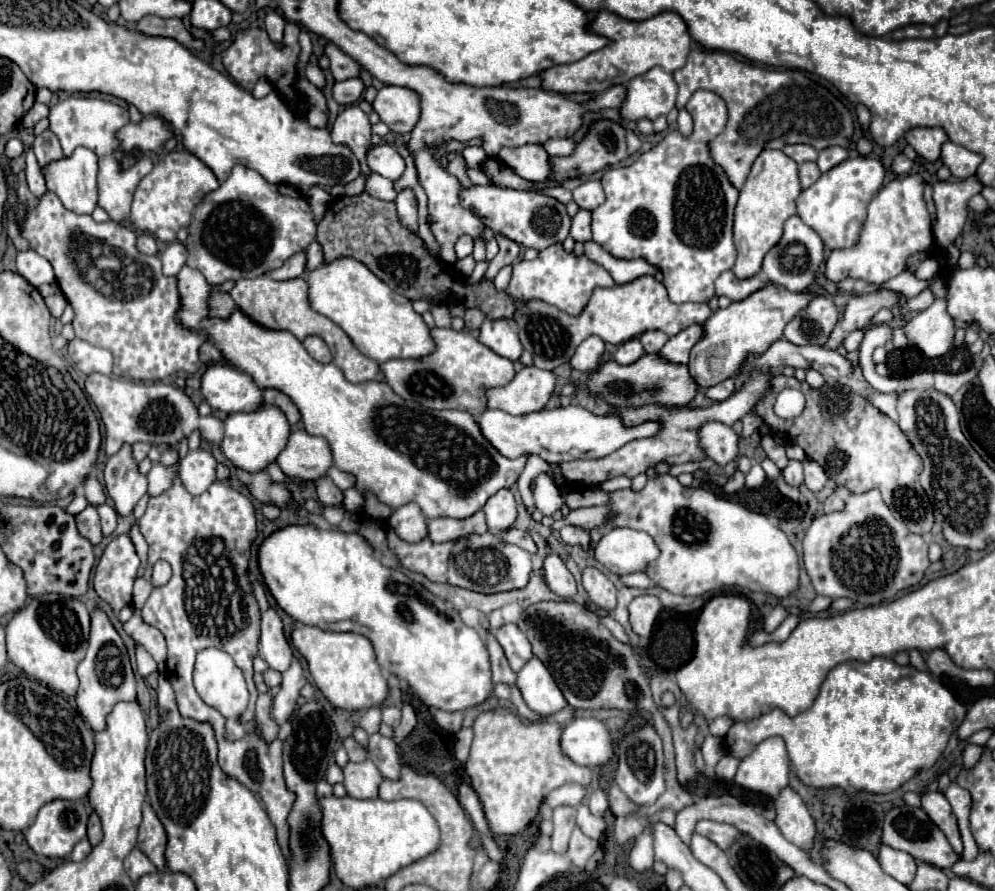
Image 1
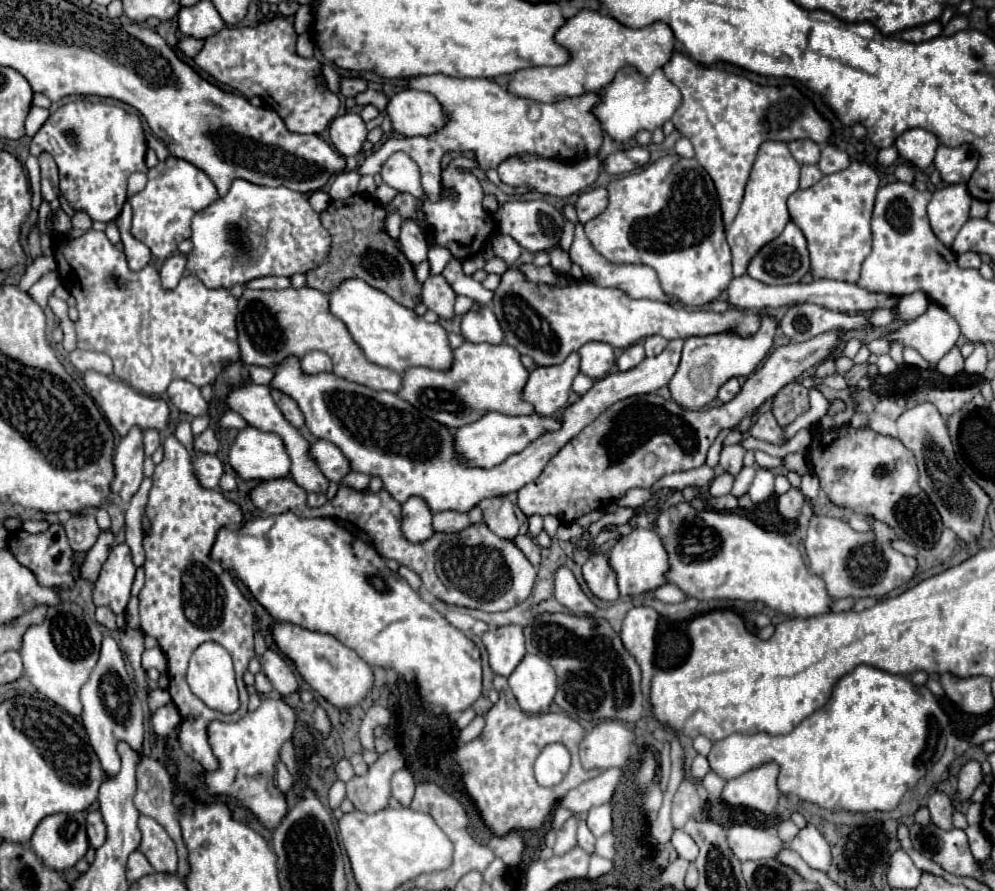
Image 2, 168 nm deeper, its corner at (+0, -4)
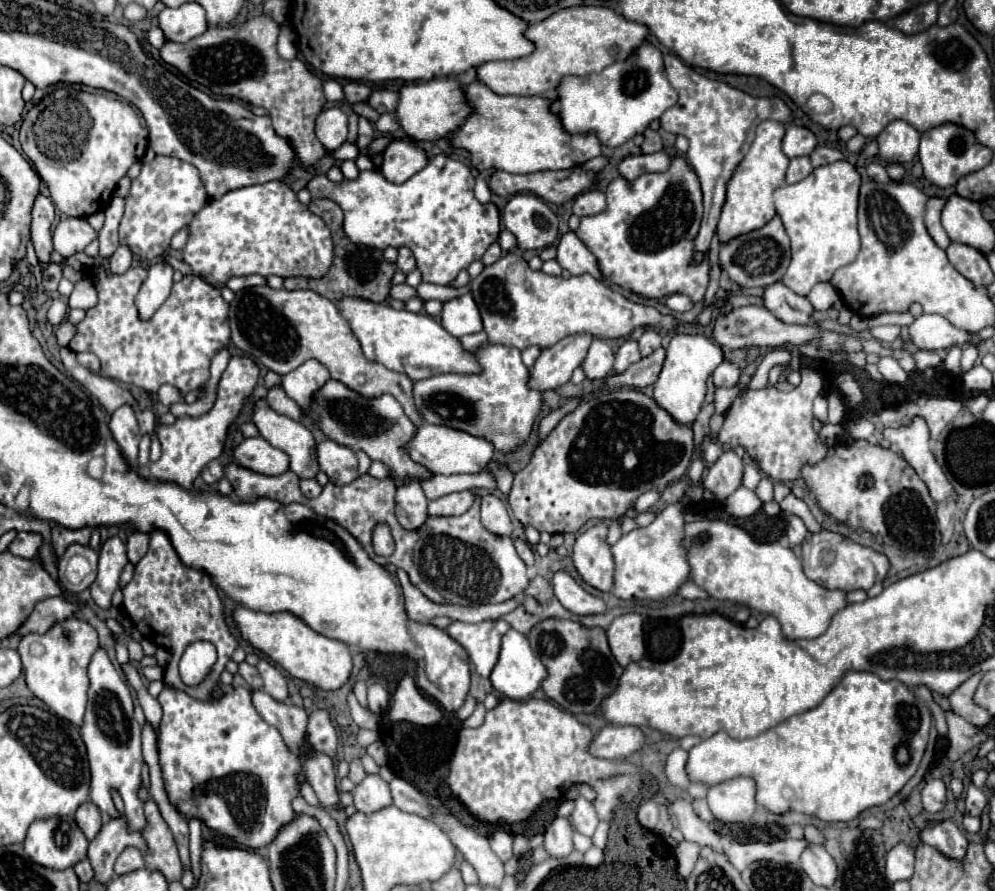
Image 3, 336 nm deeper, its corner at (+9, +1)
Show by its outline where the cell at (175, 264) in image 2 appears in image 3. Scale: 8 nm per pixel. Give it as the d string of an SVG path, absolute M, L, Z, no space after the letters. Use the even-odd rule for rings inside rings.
M159 259L149 267L149 277L143 281L141 291L135 299L141 319L149 319L169 297L173 285L173 267Z

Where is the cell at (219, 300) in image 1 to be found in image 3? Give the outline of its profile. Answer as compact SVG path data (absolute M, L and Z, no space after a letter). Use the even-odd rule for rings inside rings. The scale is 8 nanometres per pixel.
M93 265L91 273L95 275L95 289L99 295L99 301L95 307L87 309L87 315L81 323L75 325L75 337L69 343L71 351L91 351L101 361L101 371L105 377L117 379L121 383L137 385L147 391L157 391L163 383L171 383L183 393L189 393L197 387L203 387L209 379L209 365L211 359L229 345L229 305L223 301L221 291L203 281L197 275L185 275L181 281L173 283L171 295L167 297L167 303L163 303L151 319L139 319L139 311L135 307L135 297L141 287L141 277L147 275L147 271L137 265L121 275L113 275L105 269L105 265Z

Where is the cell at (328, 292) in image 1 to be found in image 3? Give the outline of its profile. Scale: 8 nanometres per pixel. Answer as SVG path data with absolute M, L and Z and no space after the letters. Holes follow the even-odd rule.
M341 297L337 301L341 317L353 327L355 337L369 361L381 363L391 371L405 373L409 379L425 379L439 373L477 373L479 363L465 351L457 337L449 335L431 315L397 311L389 305L373 303L361 297Z

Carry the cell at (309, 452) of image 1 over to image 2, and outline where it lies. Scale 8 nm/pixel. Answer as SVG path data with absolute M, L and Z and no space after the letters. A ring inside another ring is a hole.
M318 440L316 444L312 444L310 448L310 456L318 462L322 474L332 480L332 482L340 482L348 472L352 472L348 458L342 454L342 450L338 446L334 446L332 442L326 440Z

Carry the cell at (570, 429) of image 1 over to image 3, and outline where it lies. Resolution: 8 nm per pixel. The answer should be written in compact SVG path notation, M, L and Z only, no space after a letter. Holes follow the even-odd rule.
M423 423L417 427L417 437L407 445L407 451L413 461L425 465L433 473L439 475L455 475L455 473L479 473L485 469L495 449L489 439L477 439L475 435L465 435L465 431L457 431L453 427L441 427Z

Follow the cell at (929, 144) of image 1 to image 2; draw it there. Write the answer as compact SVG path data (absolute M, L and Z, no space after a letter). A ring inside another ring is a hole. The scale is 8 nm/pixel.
M910 128L896 138L898 154L916 168L928 168L934 160L938 138L924 128Z

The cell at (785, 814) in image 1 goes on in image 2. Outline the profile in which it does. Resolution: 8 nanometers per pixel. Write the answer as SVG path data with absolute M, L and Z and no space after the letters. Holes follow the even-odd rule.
M808 824L804 830L800 830L800 834L790 842L790 848L794 852L798 852L810 868L828 872L828 868L832 864L832 852L830 852L830 846L824 840L824 836L812 824Z

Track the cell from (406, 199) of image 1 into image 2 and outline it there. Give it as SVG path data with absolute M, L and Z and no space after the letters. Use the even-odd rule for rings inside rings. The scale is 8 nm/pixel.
M406 220L400 228L400 246L404 256L412 262L412 266L418 266L428 258L428 244L422 236L422 230L412 220Z

